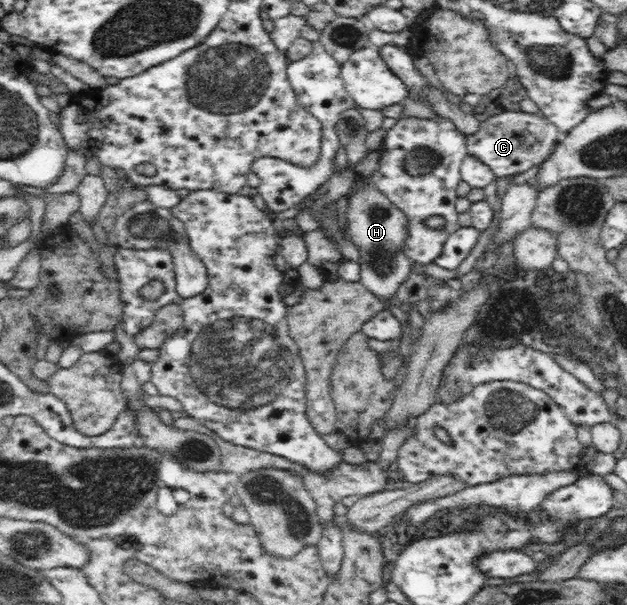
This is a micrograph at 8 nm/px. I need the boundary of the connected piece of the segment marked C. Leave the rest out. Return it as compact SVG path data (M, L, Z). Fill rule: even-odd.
M505 111L487 118L473 135L466 136L466 148L469 155L484 163L498 178L542 164L552 154L561 137L558 127L543 115Z

